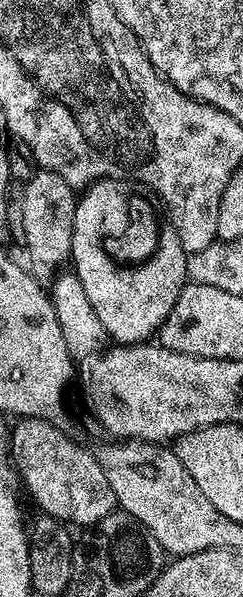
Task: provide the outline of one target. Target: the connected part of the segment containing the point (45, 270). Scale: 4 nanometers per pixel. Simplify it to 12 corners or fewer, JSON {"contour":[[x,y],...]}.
{"contour":[[38,169],[22,188],[30,272],[72,254],[75,188]]}

